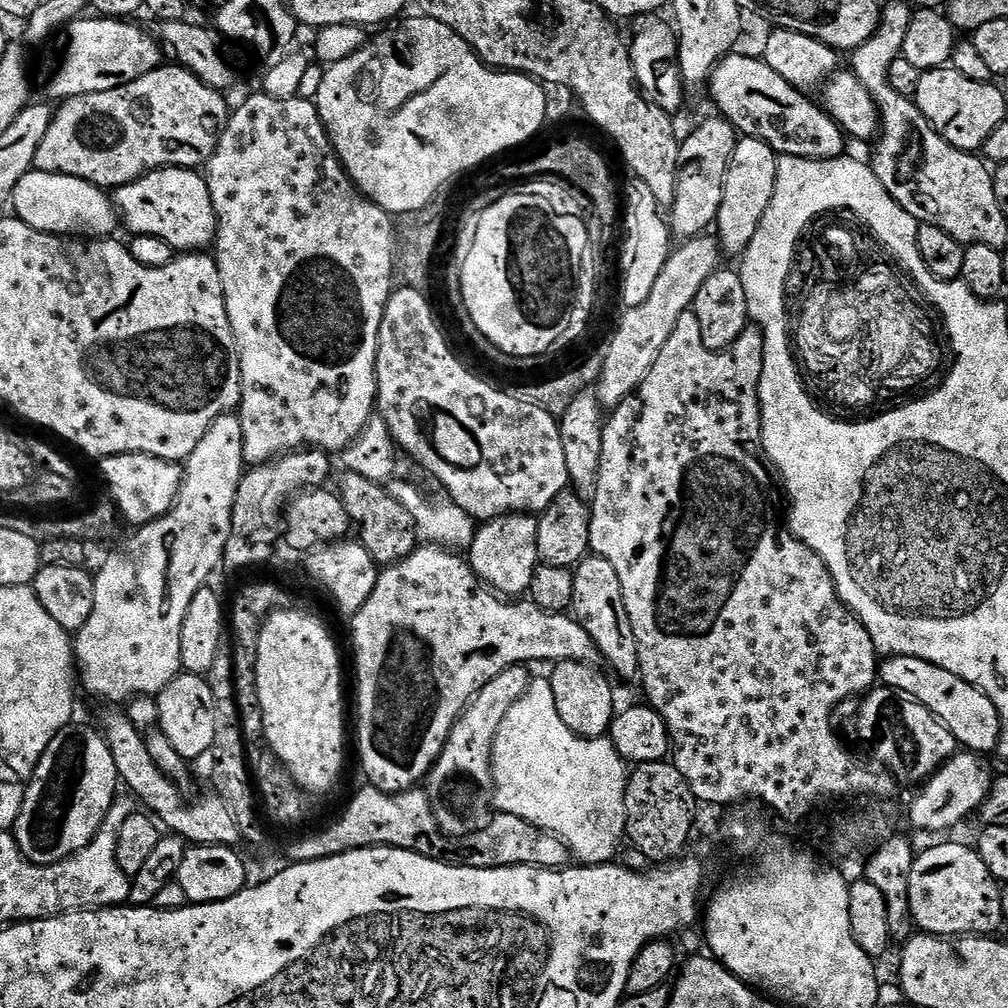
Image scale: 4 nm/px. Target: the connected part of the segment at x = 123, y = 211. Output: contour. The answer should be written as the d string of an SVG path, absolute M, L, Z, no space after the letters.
M160 168L139 176L133 184L115 189L114 203L119 216L132 236L157 236L180 254L208 250L216 242L216 211L210 198L208 181L190 168Z

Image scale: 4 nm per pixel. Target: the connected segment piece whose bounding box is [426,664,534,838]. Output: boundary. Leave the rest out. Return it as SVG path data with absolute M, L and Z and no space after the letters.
M522 664L510 666L502 670L502 674L494 674L494 678L490 678L490 682L486 682L486 686L476 692L464 708L464 713L456 719L442 754L426 777L426 791L432 813L437 826L446 836L469 836L492 821L496 790L496 783L492 780L492 747L496 744L502 718L506 718L510 706L522 698L522 694L528 691L533 682L533 673L528 671Z

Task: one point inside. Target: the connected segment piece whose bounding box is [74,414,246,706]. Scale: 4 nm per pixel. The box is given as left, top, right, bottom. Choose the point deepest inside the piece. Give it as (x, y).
(130, 646)

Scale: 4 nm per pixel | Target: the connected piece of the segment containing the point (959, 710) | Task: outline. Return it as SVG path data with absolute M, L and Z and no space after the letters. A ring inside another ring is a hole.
M889 656L878 664L878 680L885 688L893 688L912 700L917 700L930 714L934 714L954 734L957 745L977 754L995 753L1000 747L1000 715L994 702L970 682L934 666L922 658Z

